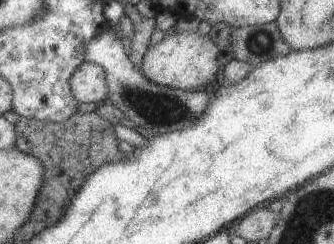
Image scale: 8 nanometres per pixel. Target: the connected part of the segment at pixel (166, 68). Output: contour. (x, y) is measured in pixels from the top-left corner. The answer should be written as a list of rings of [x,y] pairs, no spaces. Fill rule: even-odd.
[[[200,31],[176,33],[166,32],[158,42],[148,46],[144,53],[139,69],[141,73],[154,84],[189,91],[192,89],[205,88],[214,78],[218,70],[216,62],[216,44],[208,35]]]

